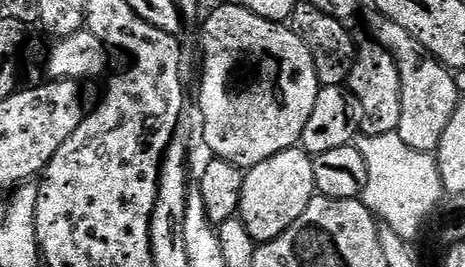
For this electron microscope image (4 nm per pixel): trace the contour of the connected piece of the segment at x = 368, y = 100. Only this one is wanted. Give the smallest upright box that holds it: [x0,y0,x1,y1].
[346,38,400,136]

